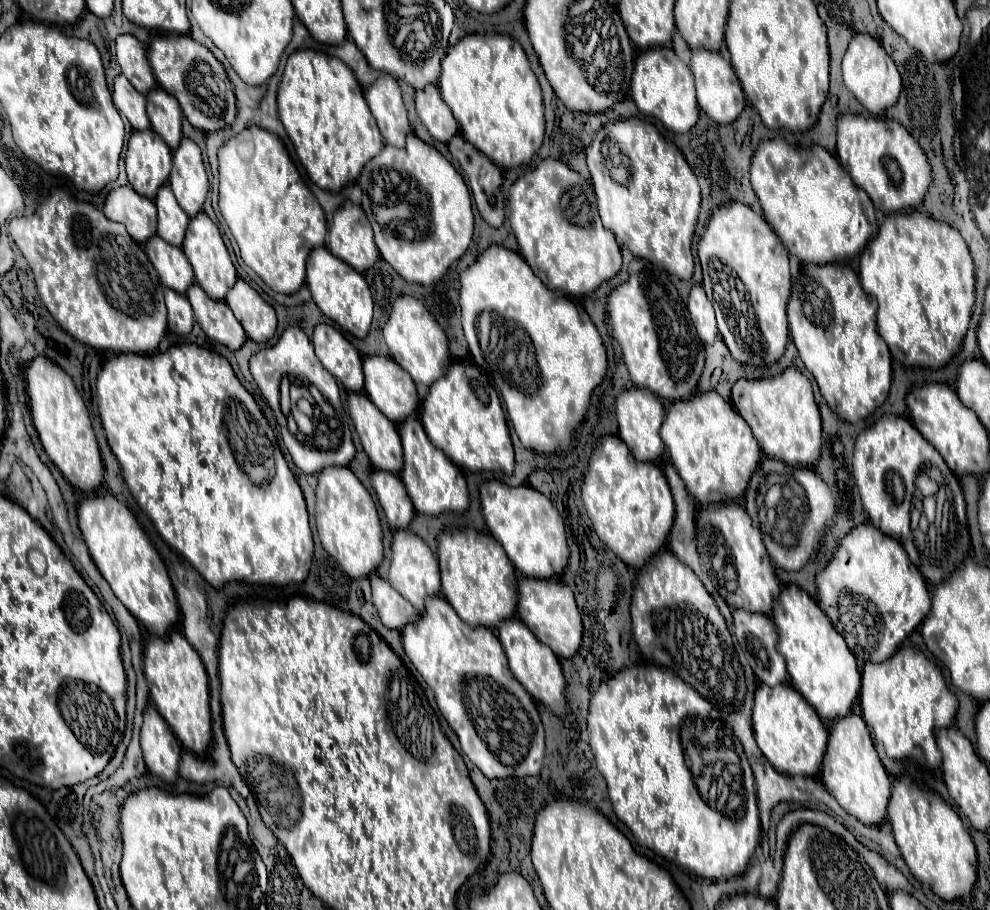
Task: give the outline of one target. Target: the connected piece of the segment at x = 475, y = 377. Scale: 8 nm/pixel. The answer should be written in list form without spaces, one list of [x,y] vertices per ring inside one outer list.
[[[453,363],[443,379],[437,379],[423,401],[421,423],[435,447],[439,447],[451,463],[465,471],[501,471],[513,473],[513,445],[505,423],[505,413],[497,391],[473,367]]]

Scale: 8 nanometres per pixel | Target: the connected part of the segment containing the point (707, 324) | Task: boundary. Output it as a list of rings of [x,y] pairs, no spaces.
[[[693,285],[689,299],[687,299],[687,311],[695,323],[695,329],[699,333],[699,339],[705,345],[711,345],[717,337],[717,323],[715,323],[715,313],[713,305],[707,299],[705,291],[701,285]]]

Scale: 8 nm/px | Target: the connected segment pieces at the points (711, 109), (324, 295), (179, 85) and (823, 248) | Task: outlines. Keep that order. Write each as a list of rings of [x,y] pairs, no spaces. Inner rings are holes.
[[[699,49],[699,51],[693,51],[693,57],[691,57],[691,73],[695,77],[697,103],[707,113],[707,117],[717,121],[719,125],[737,121],[737,117],[741,115],[741,111],[745,107],[745,93],[743,93],[741,83],[739,83],[735,71],[731,69],[731,65],[719,53]]]
[[[317,247],[311,251],[307,259],[307,287],[317,303],[317,307],[333,319],[339,327],[355,335],[357,339],[363,339],[369,331],[371,319],[373,319],[373,297],[371,291],[363,279],[361,273],[357,273],[353,267],[347,267],[341,259],[329,253],[327,247]]]
[[[165,33],[153,39],[147,57],[159,85],[167,93],[175,95],[183,115],[195,129],[201,129],[203,133],[215,133],[223,127],[233,125],[237,113],[233,85],[223,65],[215,59],[215,55],[207,47],[197,43],[191,35]]]
[[[767,139],[759,143],[751,161],[751,185],[761,203],[763,217],[779,235],[785,249],[801,263],[845,263],[851,257],[859,255],[873,235],[875,209],[871,199],[867,199],[867,193],[857,189],[855,183],[851,183],[851,177],[843,171],[839,161],[823,147],[815,145],[811,149],[799,151],[797,147],[787,145],[783,139]]]

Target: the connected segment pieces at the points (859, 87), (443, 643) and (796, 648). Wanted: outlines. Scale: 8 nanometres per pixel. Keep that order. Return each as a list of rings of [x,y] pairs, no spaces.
[[[853,35],[849,47],[843,55],[841,71],[843,71],[845,87],[873,117],[881,117],[885,113],[885,109],[889,109],[897,103],[899,93],[901,93],[901,75],[893,63],[893,59],[885,53],[881,43],[877,39],[873,39],[871,35]]]
[[[427,597],[425,613],[401,631],[401,639],[407,657],[425,679],[425,683],[433,689],[441,715],[457,733],[463,753],[481,769],[485,777],[527,777],[539,771],[539,763],[543,759],[543,725],[539,711],[531,695],[511,675],[505,651],[493,631],[483,627],[467,627],[467,623],[459,619],[455,609],[443,597]]]
[[[787,585],[773,611],[773,621],[779,629],[777,649],[785,657],[791,685],[811,703],[821,719],[839,719],[849,715],[853,701],[859,697],[861,673],[855,655],[845,639],[835,631],[819,605],[797,585]]]

